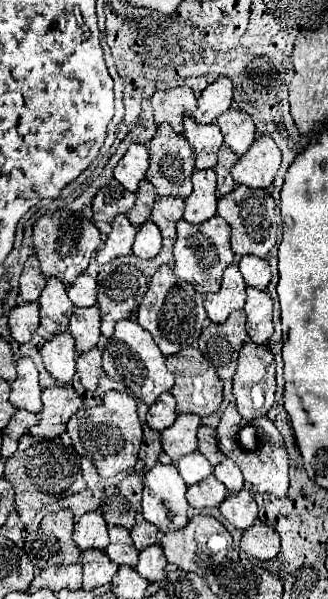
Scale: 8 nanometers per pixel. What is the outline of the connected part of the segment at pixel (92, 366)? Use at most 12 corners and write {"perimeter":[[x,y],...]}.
{"perimeter":[[101,351],[77,357],[77,375],[87,391],[95,391]]}

